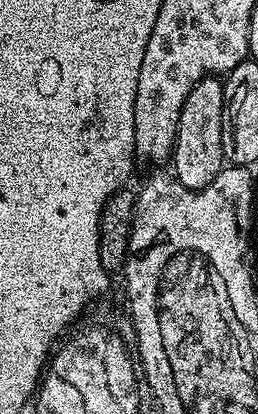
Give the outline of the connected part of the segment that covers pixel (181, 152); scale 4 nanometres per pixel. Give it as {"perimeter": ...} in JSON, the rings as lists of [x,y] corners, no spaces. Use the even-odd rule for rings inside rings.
{"perimeter":[[[207,76],[193,90],[189,90],[189,98],[185,98],[185,106],[181,106],[181,118],[175,135],[173,153],[173,175],[186,188],[204,188],[217,178],[217,174],[225,167],[223,147],[221,146],[221,118],[223,117],[223,80]]]}

